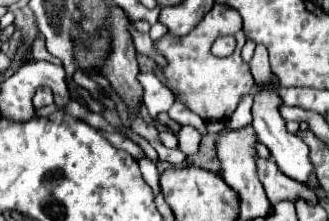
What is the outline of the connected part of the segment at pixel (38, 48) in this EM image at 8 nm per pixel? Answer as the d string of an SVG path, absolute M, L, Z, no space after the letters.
M40 33L32 44L32 55L35 60L48 60L56 65L62 65L62 61L60 59L56 59L47 51L45 40Z

